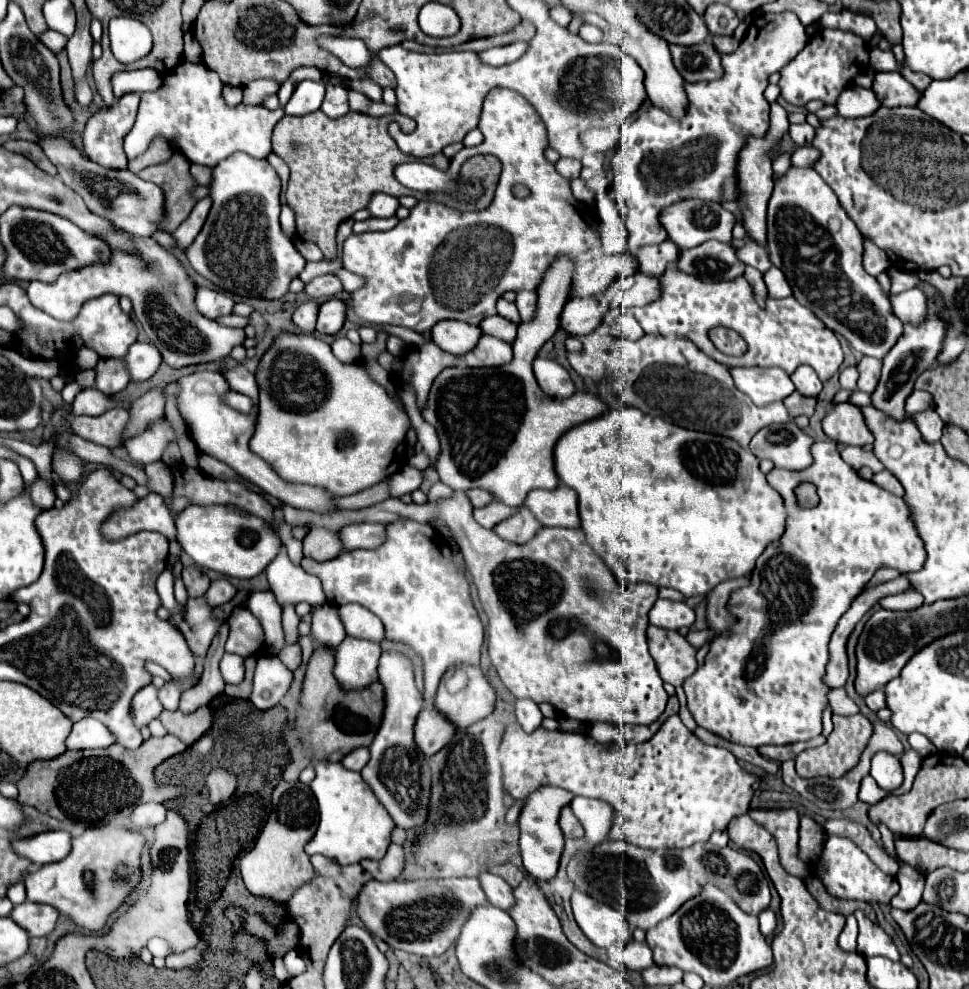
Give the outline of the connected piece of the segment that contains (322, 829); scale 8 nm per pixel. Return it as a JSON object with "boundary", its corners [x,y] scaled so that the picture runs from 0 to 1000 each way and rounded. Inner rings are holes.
{"boundary":[[[324,768],[326,787],[320,797],[328,809],[330,833],[322,849],[316,853],[316,863],[332,863],[347,874],[367,874],[372,870],[392,870],[405,851],[405,839],[409,837],[407,829],[400,825],[398,817],[388,809],[384,797],[376,791],[372,781],[357,779],[351,770]]]}

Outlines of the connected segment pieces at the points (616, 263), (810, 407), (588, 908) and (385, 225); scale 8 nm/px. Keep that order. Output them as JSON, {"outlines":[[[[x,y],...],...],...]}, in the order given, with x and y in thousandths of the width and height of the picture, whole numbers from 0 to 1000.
{"outlines":[[[[642,255],[642,257],[636,257],[636,259],[621,259],[621,261],[615,261],[615,263],[609,263],[601,269],[594,271],[594,279],[592,279],[592,293],[594,297],[590,299],[611,299],[611,297],[619,297],[619,295],[625,295],[627,289],[632,287],[632,283],[640,281],[640,279],[652,279],[656,277],[658,271],[656,271],[656,259],[650,257],[650,255]]],[[[817,396],[813,402],[809,402],[809,411],[813,413],[817,425],[826,419],[838,421],[840,419],[840,411],[842,411],[842,402],[834,402],[834,400],[826,400],[824,396]]],[[[599,900],[590,904],[590,920],[601,942],[617,959],[630,959],[632,954],[644,957],[652,950],[650,936],[642,922],[609,908]]],[[[405,218],[405,220],[380,220],[380,222],[374,222],[374,224],[367,224],[365,235],[374,237],[374,235],[382,235],[382,233],[402,233],[409,226],[411,226],[409,218]]]]}

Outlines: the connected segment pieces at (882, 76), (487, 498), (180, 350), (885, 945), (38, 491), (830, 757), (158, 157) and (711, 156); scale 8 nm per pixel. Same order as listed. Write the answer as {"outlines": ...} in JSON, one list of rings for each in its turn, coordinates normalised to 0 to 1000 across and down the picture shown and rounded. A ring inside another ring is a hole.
{"outlines":[[[[906,73],[900,85],[910,107],[945,107],[949,101],[949,93],[933,81],[927,73]]],[[[491,493],[491,495],[485,495],[485,497],[483,497],[483,504],[487,506],[489,514],[491,514],[491,512],[506,510],[506,508],[510,508],[510,506],[512,506],[512,504],[510,504],[506,497],[499,497],[499,495],[495,495],[495,493]]],[[[136,239],[136,245],[140,247],[142,259],[120,255],[114,249],[114,261],[109,265],[91,267],[83,273],[66,275],[54,287],[45,287],[41,283],[31,285],[27,293],[31,305],[60,324],[74,324],[74,320],[78,320],[85,307],[93,301],[101,301],[109,295],[130,299],[136,303],[138,320],[147,328],[155,346],[165,354],[167,364],[178,372],[229,364],[244,348],[252,346],[254,339],[250,332],[227,330],[221,324],[215,324],[213,320],[202,315],[200,299],[204,289],[196,283],[192,271],[178,255],[167,251],[157,241]]],[[[881,924],[885,928],[888,944],[885,944],[885,963],[894,969],[898,967],[914,967],[918,971],[929,971],[929,965],[918,950],[918,946],[900,930],[896,930],[892,924]]],[[[37,483],[37,487],[31,491],[31,499],[33,499],[33,506],[41,512],[41,514],[54,514],[56,512],[56,506],[58,506],[58,499],[54,495],[54,489],[45,483]]],[[[859,722],[861,730],[861,740],[852,746],[852,750],[844,756],[834,756],[821,764],[821,781],[828,787],[840,787],[840,785],[859,785],[867,787],[875,779],[879,779],[888,766],[888,760],[894,756],[896,746],[900,744],[900,732],[892,722],[881,722],[881,724],[865,724]]],[[[163,140],[163,142],[159,142],[159,146],[153,150],[153,154],[149,154],[147,158],[142,158],[140,162],[136,162],[136,164],[132,166],[132,172],[144,174],[144,172],[149,172],[151,168],[167,166],[167,164],[171,164],[171,162],[178,158],[178,154],[180,154],[180,152],[178,152],[167,140]]],[[[819,12],[786,14],[772,26],[764,47],[755,55],[745,55],[747,75],[743,81],[706,85],[710,109],[702,121],[667,105],[656,121],[642,129],[642,148],[632,160],[632,172],[636,176],[634,194],[648,210],[644,224],[650,235],[650,255],[689,241],[679,222],[685,212],[681,206],[710,200],[764,202],[760,180],[764,152],[772,140],[788,140],[795,129],[795,105],[788,99],[793,77],[809,69],[830,49],[832,40],[832,30]]]]}

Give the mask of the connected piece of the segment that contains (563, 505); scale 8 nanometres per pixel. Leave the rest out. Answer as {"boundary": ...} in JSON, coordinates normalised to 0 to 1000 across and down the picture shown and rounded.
{"boundary":[[[578,489],[578,493],[572,495],[549,495],[541,510],[561,532],[599,532],[596,499],[582,489]]]}

